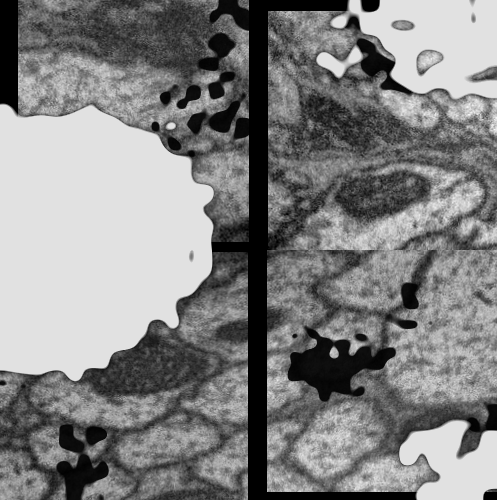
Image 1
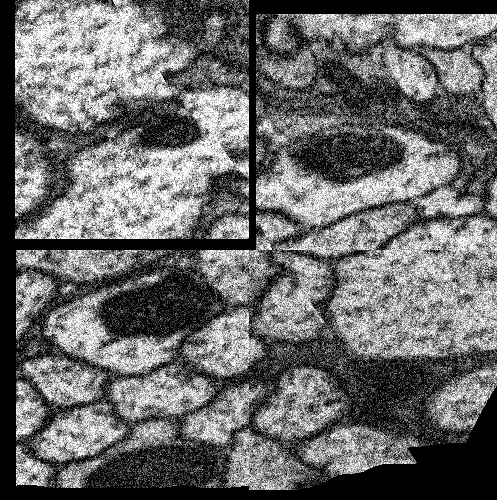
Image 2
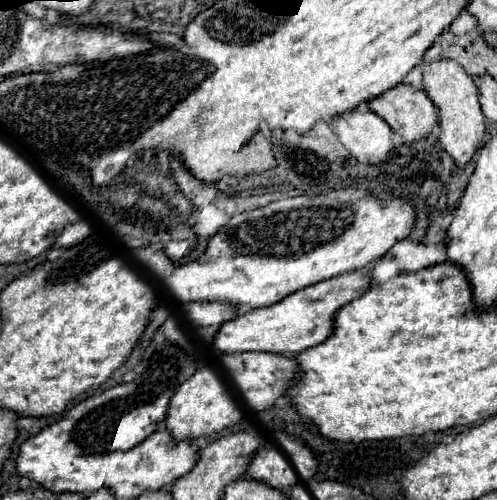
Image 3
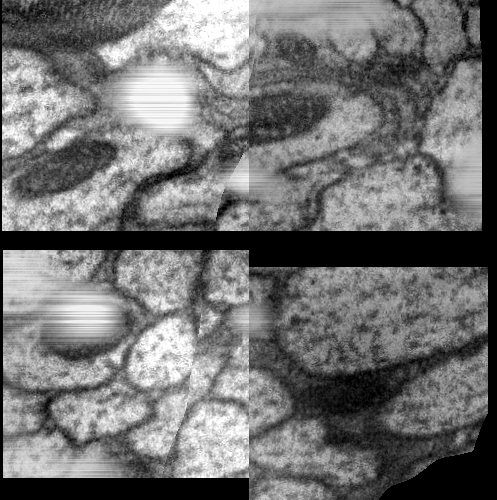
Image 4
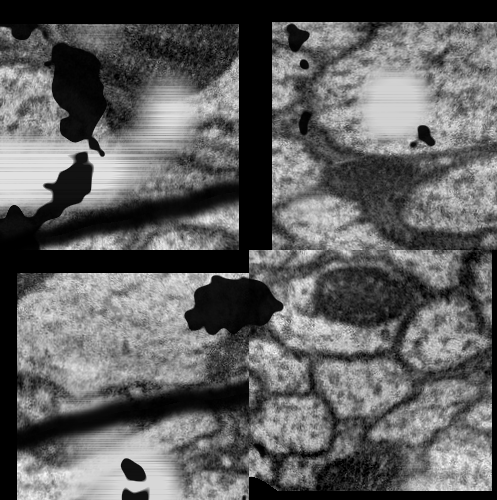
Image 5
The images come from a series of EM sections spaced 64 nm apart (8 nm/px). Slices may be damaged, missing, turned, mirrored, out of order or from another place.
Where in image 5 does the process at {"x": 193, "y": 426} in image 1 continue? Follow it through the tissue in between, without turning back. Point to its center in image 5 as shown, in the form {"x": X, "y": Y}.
{"x": 365, "y": 388}

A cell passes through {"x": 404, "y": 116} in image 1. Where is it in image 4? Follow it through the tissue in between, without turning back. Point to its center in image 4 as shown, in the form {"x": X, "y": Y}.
{"x": 351, "y": 33}

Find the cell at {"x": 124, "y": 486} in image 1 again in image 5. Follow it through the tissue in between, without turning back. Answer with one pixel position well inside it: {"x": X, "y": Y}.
{"x": 306, "y": 425}

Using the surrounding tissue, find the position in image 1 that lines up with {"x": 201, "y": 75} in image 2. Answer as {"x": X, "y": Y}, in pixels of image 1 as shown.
{"x": 194, "y": 142}

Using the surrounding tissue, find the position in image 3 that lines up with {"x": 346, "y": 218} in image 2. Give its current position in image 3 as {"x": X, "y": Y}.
{"x": 301, "y": 292}

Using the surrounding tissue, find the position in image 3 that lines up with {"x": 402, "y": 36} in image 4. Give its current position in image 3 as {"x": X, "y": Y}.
{"x": 422, "y": 129}

